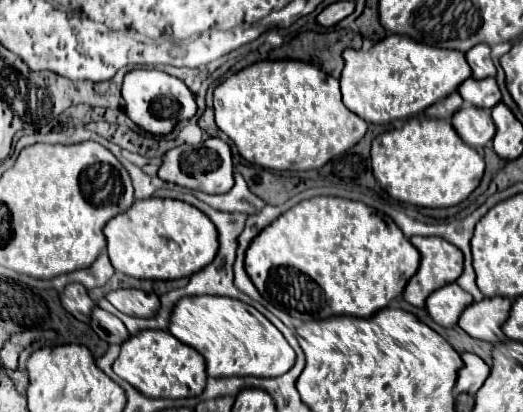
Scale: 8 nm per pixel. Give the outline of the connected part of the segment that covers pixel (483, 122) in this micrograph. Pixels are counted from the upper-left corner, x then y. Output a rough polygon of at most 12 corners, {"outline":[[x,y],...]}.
{"outline":[[461,107],[451,125],[473,149],[495,135],[487,109]]}

